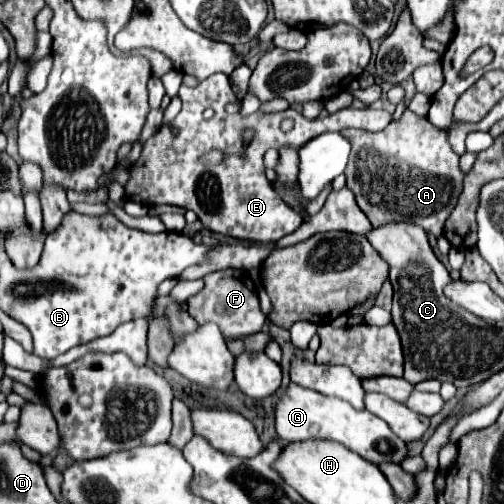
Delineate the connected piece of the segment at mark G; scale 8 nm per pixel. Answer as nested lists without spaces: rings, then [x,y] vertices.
[[[290,383],[288,391],[280,397],[276,405],[276,431],[278,437],[296,443],[296,441],[308,441],[308,439],[328,439],[342,443],[350,451],[356,451],[366,461],[374,465],[382,463],[402,463],[408,457],[408,447],[394,431],[388,427],[386,421],[378,419],[370,411],[358,411],[350,407],[350,403],[334,397],[326,397],[318,391],[300,387]]]

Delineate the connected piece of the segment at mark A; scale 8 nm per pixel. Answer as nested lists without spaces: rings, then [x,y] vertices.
[[[406,109],[400,121],[390,123],[386,129],[372,133],[362,129],[346,129],[342,135],[352,143],[350,163],[344,171],[346,183],[356,197],[358,207],[370,219],[374,227],[382,227],[386,223],[414,223],[432,235],[440,235],[444,221],[448,219],[450,211],[456,207],[458,197],[462,193],[462,179],[464,171],[460,169],[460,157],[452,151],[446,131],[434,127],[424,115],[416,115]]]

